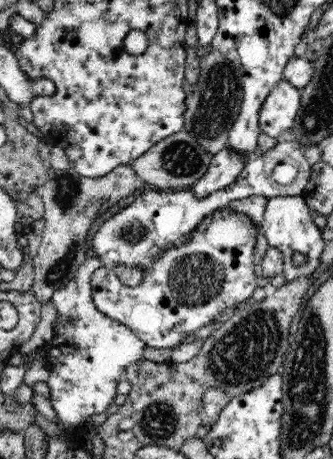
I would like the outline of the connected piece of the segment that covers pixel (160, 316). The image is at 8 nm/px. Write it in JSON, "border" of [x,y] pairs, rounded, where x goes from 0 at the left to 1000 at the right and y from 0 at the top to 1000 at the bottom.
{"border":[[[682,449],[640,460],[589,495],[574,521],[562,521],[562,532],[514,542],[483,566],[465,571],[438,597],[435,610],[405,627],[372,621],[339,584],[300,580],[273,599],[273,636],[285,671],[393,717],[441,756],[502,760],[538,754],[562,730],[625,708],[679,673],[700,671],[721,656],[757,658],[760,636],[775,623],[763,573],[772,490],[748,481],[739,468],[688,460]]]}

